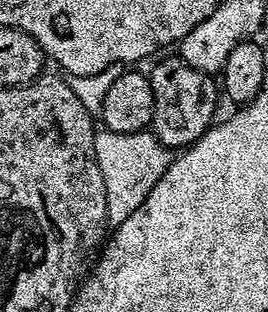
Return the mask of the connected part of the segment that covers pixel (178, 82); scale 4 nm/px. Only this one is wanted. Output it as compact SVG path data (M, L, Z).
M171 56L148 70L148 77L154 97L154 111L150 126L153 134L165 146L188 147L210 129L216 118L214 109L218 106L218 94L220 98L219 83L211 75L192 68L182 58Z

